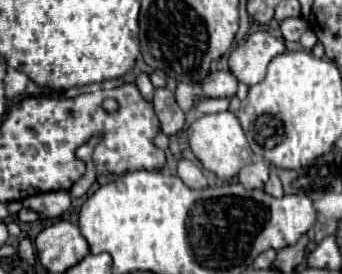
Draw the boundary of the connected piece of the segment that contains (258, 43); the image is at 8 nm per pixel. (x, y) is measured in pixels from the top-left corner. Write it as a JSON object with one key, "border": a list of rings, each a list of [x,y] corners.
{"border":[[[253,32],[243,44],[231,50],[229,70],[239,82],[247,86],[259,84],[265,78],[265,68],[271,58],[281,52],[285,52],[281,40],[277,40],[269,32]]]}

